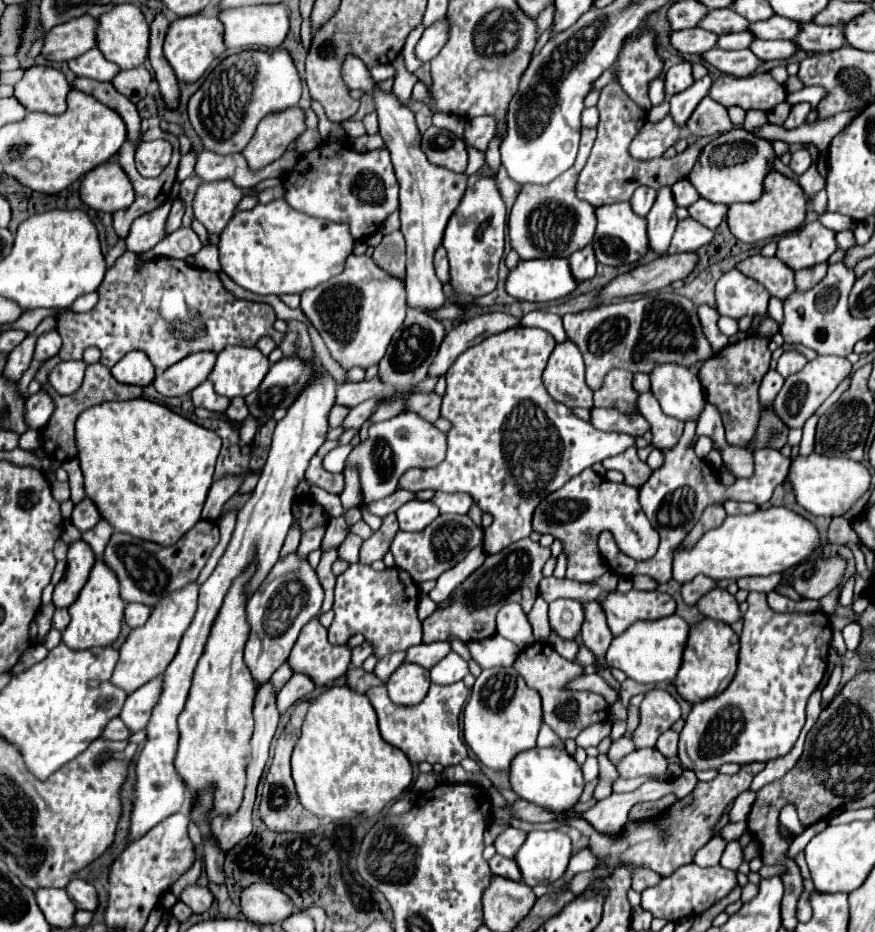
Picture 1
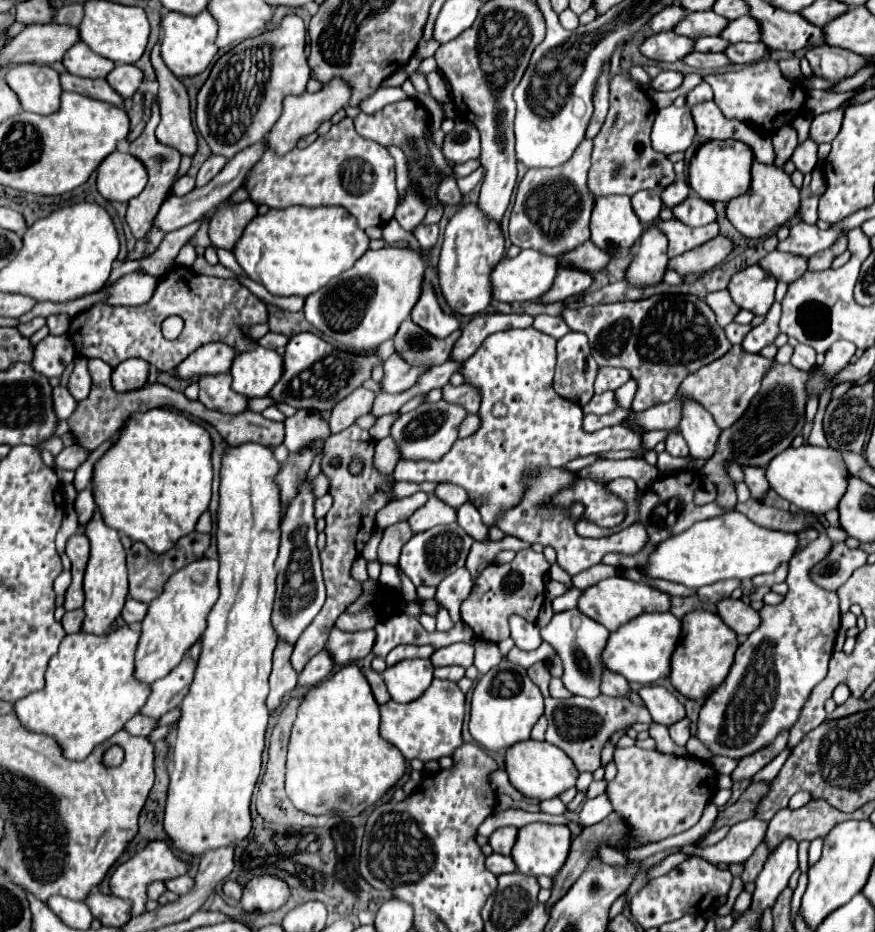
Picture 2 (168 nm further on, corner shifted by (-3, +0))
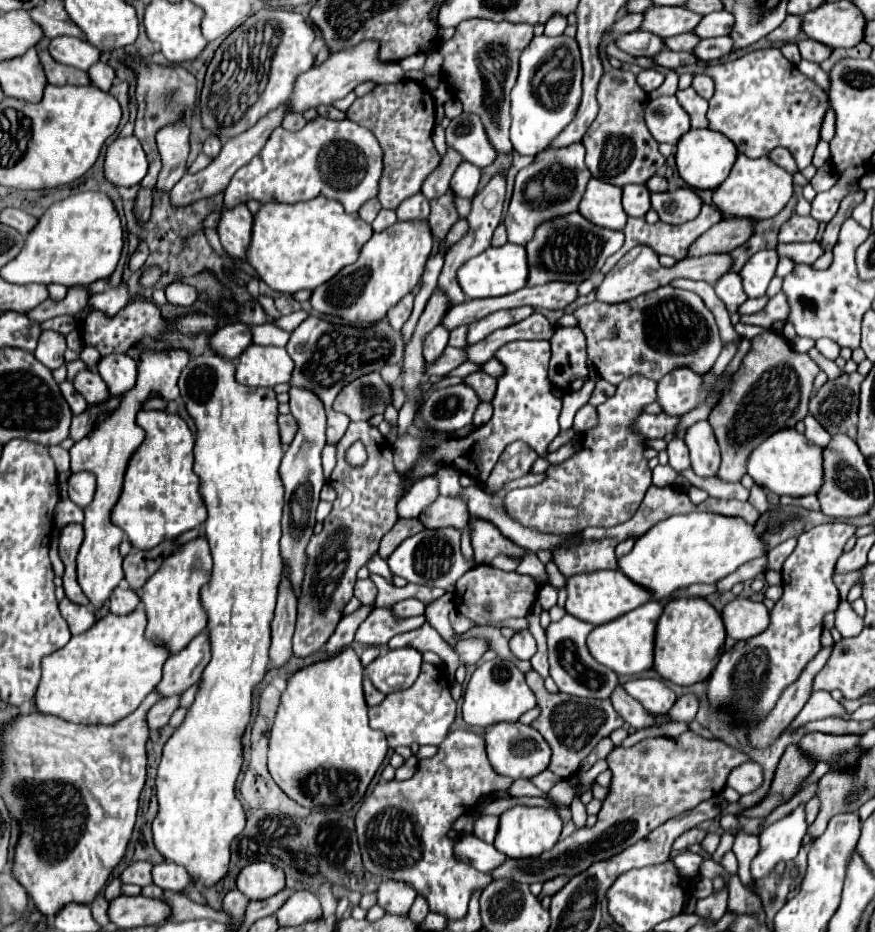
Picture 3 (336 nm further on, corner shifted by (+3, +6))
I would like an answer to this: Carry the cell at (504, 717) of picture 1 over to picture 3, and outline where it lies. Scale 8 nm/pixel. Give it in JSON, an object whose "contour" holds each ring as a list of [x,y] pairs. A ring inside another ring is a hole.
{"contour":[[[496,657],[492,661],[482,661],[472,673],[464,691],[462,715],[468,725],[486,727],[500,721],[518,721],[520,715],[532,707],[536,707],[536,697],[526,685],[524,673],[512,661]]]}

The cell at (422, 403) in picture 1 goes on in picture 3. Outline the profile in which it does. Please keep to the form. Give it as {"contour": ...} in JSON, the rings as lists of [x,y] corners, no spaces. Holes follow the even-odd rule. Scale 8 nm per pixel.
{"contour":[[[480,371],[466,377],[466,385],[472,385],[474,391],[482,397],[482,401],[492,401],[496,393],[496,377]]]}

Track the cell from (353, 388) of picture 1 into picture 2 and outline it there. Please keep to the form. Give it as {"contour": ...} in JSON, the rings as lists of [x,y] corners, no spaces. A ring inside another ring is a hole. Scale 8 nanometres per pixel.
{"contour":[[[392,355],[384,363],[384,377],[380,381],[380,387],[384,393],[402,393],[416,383],[418,375],[420,371],[416,371],[416,367],[408,367],[408,363],[400,361],[398,355]]]}

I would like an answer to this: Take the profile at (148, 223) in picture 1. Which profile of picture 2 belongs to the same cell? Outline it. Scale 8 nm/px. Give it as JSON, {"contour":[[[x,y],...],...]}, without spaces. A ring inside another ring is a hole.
{"contour":[[[264,141],[258,143],[256,147],[246,147],[244,151],[240,151],[240,155],[236,155],[236,159],[230,159],[230,161],[226,163],[226,167],[224,167],[208,185],[204,185],[204,187],[200,187],[200,189],[194,189],[192,193],[188,193],[188,195],[184,195],[184,197],[170,195],[170,197],[162,203],[158,215],[154,217],[154,227],[160,229],[162,233],[170,233],[170,231],[176,231],[176,229],[180,229],[180,227],[186,227],[186,225],[198,221],[200,217],[208,215],[212,209],[216,209],[222,201],[226,201],[226,199],[242,185],[246,171],[260,161],[260,157],[262,157],[264,151],[266,151],[266,143],[264,143]]]}

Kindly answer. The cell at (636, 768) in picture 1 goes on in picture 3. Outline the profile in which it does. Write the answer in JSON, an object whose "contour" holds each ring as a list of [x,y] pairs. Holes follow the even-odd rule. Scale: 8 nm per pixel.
{"contour":[[[692,731],[678,737],[652,737],[624,749],[616,747],[608,755],[608,765],[612,771],[610,793],[598,813],[594,827],[576,829],[570,837],[558,841],[552,849],[530,859],[506,859],[496,867],[490,877],[508,879],[518,883],[544,883],[560,875],[574,877],[584,873],[592,863],[606,861],[624,849],[632,847],[636,841],[644,839],[650,831],[666,823],[668,819],[694,809],[698,803],[720,795],[726,787],[730,771],[742,763],[752,761],[746,753],[722,743],[704,739]]]}

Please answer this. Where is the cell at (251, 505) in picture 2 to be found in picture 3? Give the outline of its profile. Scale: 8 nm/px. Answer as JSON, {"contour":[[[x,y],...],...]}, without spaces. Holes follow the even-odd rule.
{"contour":[[[216,353],[198,355],[182,369],[178,387],[186,403],[188,415],[196,423],[194,473],[200,477],[200,495],[208,509],[206,539],[212,549],[214,569],[210,581],[202,587],[202,605],[208,613],[208,635],[212,643],[212,659],[202,673],[200,691],[188,709],[184,723],[164,745],[162,761],[156,777],[156,793],[160,811],[152,823],[154,845],[166,861],[184,865],[192,883],[214,887],[228,873],[230,843],[246,825],[242,803],[236,799],[234,787],[242,767],[242,733],[250,723],[250,707],[254,687],[268,669],[270,617],[274,617],[274,601],[278,595],[278,577],[282,573],[280,557],[280,519],[284,507],[284,487],[278,475],[282,461],[282,443],[278,431],[278,401],[274,389],[246,387],[234,377],[236,365]]]}

